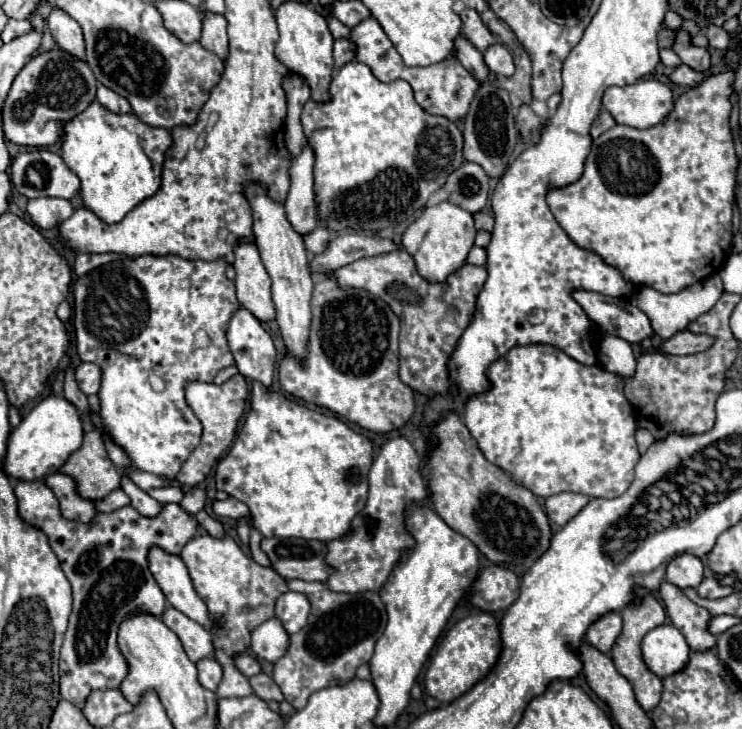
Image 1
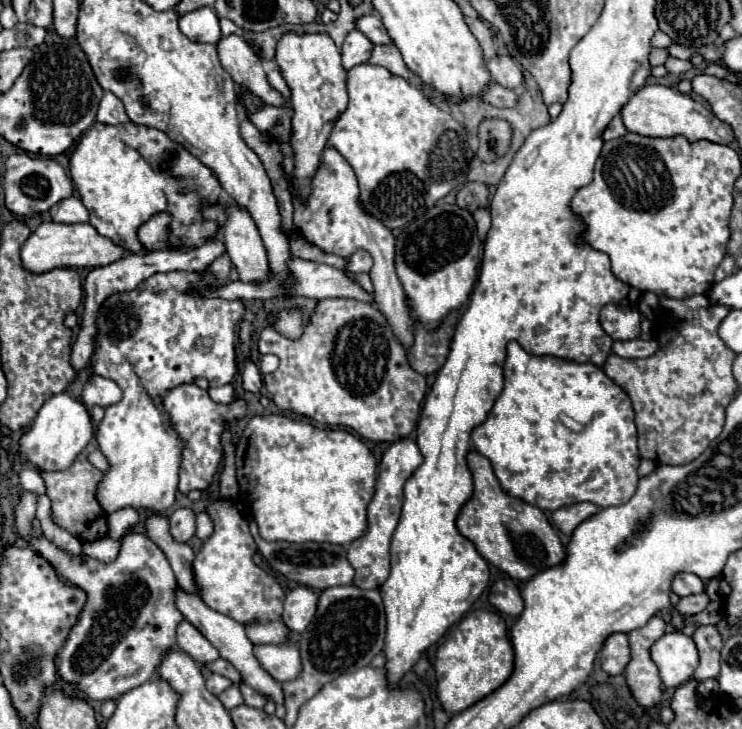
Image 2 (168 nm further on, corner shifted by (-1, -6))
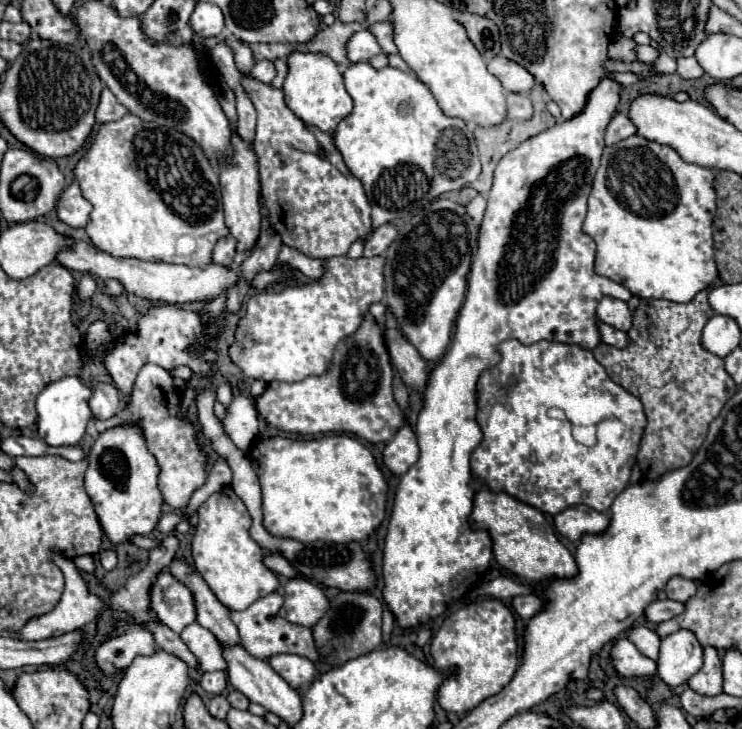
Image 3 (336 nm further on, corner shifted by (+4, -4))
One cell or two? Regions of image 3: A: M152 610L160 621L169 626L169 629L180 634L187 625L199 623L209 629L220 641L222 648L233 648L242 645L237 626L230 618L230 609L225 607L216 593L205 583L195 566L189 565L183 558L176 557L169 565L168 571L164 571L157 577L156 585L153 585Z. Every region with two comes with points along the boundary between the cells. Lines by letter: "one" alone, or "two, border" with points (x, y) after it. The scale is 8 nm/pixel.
A: two, border (168, 571), (191, 590), (195, 601), (196, 622)

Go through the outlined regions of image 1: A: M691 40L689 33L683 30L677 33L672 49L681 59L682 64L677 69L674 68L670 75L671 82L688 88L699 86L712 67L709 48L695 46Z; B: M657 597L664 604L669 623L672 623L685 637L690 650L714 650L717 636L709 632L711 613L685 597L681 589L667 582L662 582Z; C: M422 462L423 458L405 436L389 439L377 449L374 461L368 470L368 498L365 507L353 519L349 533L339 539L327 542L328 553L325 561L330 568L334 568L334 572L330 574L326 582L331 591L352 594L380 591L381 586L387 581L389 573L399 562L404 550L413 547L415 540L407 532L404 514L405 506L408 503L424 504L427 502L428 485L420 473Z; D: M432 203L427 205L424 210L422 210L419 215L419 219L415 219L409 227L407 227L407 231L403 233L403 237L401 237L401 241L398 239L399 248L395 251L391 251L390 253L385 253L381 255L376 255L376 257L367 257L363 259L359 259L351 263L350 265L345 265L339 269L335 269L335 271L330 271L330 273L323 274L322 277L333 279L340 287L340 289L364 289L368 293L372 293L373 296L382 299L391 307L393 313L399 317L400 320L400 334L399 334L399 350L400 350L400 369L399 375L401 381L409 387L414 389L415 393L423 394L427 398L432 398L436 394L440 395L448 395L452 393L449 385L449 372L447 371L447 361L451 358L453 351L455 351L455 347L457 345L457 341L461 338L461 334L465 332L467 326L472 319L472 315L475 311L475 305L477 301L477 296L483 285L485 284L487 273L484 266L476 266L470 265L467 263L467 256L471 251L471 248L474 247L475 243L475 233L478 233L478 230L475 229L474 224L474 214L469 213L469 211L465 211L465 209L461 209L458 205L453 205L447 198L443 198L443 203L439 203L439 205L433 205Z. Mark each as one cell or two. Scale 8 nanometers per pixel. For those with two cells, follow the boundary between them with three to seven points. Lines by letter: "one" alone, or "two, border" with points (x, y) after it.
A: two, border (682, 64), (684, 63), (694, 70), (706, 74)
B: one
C: one
D: two, border (399, 247), (413, 259), (418, 274), (429, 282), (438, 283), (445, 280), (466, 263)

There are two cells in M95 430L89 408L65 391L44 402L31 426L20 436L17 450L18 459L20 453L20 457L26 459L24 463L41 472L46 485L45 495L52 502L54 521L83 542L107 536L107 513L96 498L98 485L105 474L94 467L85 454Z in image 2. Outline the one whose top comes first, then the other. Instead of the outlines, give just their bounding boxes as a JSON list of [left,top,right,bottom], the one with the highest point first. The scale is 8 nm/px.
[[17,391,96,472],[41,453,107,542]]

